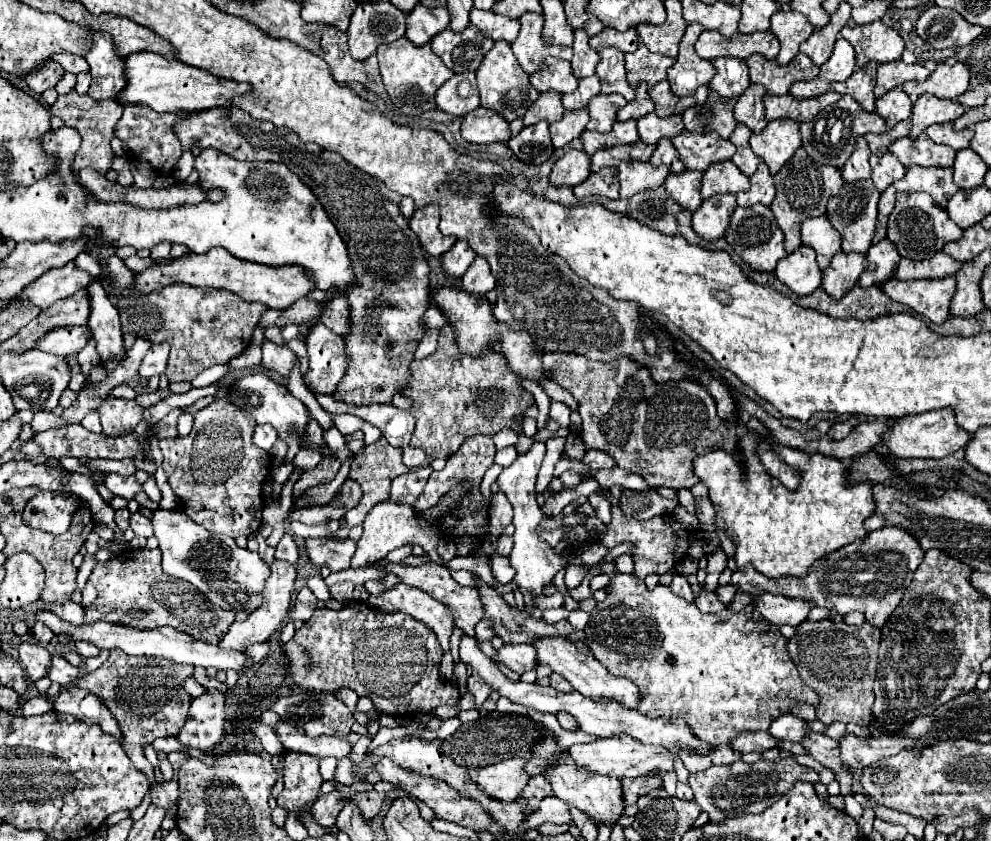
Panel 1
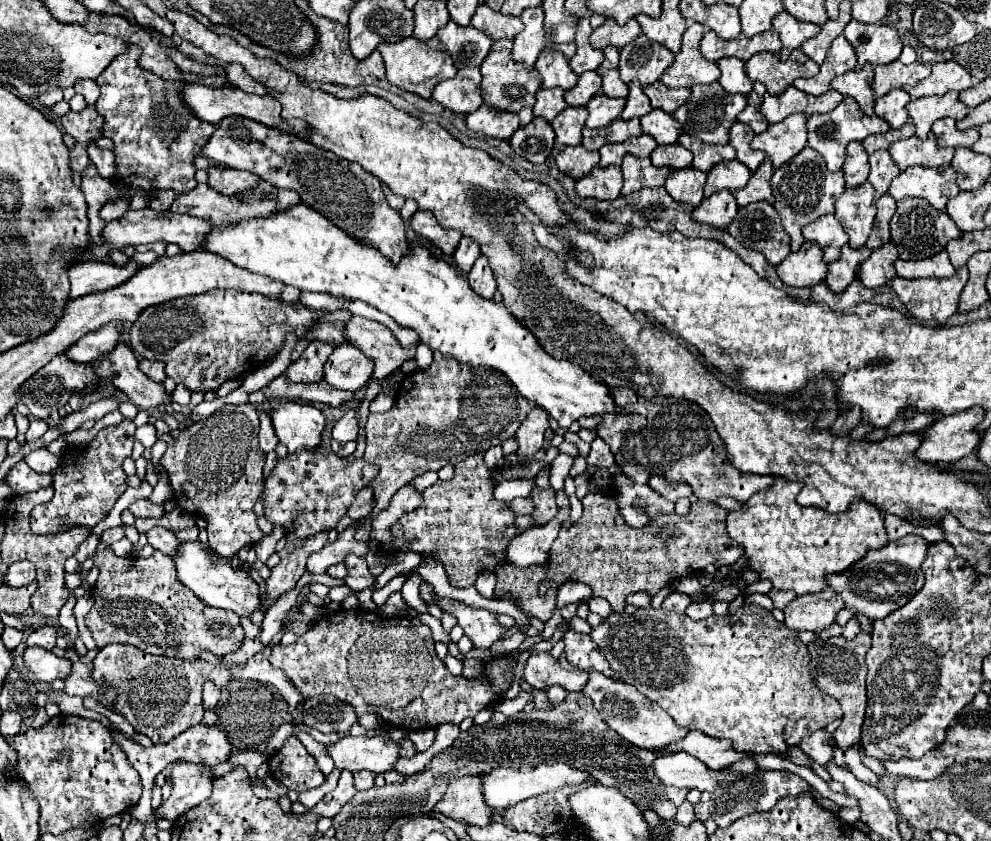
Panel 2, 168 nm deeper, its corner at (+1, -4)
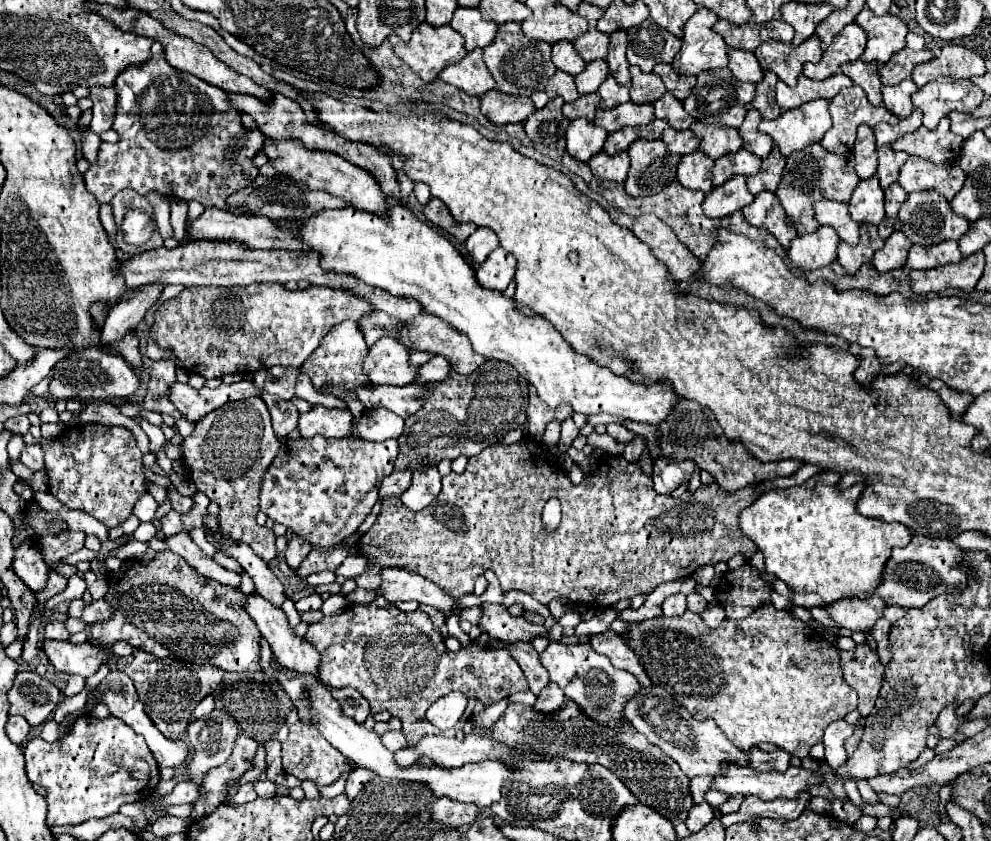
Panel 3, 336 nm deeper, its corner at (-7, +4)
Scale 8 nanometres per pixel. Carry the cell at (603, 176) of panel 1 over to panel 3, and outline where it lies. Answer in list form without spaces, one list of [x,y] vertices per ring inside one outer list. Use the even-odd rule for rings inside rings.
[[[596,153],[596,157],[590,159],[590,169],[592,175],[600,181],[616,181],[616,183],[624,183],[626,175],[630,171],[630,157],[628,153],[618,153],[616,157],[602,153]]]

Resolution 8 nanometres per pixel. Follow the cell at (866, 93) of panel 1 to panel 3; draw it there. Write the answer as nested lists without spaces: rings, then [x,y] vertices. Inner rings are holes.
[[[858,59],[858,61],[852,61],[852,63],[844,63],[840,67],[840,73],[850,77],[854,85],[862,87],[872,105],[880,105],[882,103],[882,95],[880,95],[882,83],[880,83],[880,77],[878,77],[878,67],[880,67],[878,61],[864,63],[864,61]]]

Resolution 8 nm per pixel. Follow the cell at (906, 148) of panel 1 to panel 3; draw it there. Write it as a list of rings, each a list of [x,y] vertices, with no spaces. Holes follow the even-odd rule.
[[[940,119],[936,129],[920,127],[914,133],[908,133],[892,143],[892,149],[906,151],[908,155],[916,153],[932,153],[934,163],[946,163],[960,155],[962,149],[962,137],[954,135],[950,131],[950,119]]]

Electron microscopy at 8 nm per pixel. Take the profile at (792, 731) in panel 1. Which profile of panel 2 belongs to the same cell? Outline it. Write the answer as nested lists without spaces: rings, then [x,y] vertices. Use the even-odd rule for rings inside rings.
[[[826,729],[816,731],[816,733],[812,733],[812,735],[802,739],[800,749],[808,757],[812,757],[816,763],[826,767],[830,763],[830,759],[834,757],[834,739],[832,739],[832,733],[828,733]]]

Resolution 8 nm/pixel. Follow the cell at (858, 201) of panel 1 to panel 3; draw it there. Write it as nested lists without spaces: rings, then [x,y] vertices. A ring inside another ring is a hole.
[[[876,177],[858,183],[848,207],[852,219],[862,225],[878,225],[884,219],[884,191]]]

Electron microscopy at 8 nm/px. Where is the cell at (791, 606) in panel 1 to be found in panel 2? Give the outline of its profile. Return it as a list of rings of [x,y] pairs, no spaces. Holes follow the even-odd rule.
[[[832,589],[802,595],[784,609],[784,625],[794,631],[820,633],[836,623],[836,615],[840,609],[844,609],[844,599]]]

